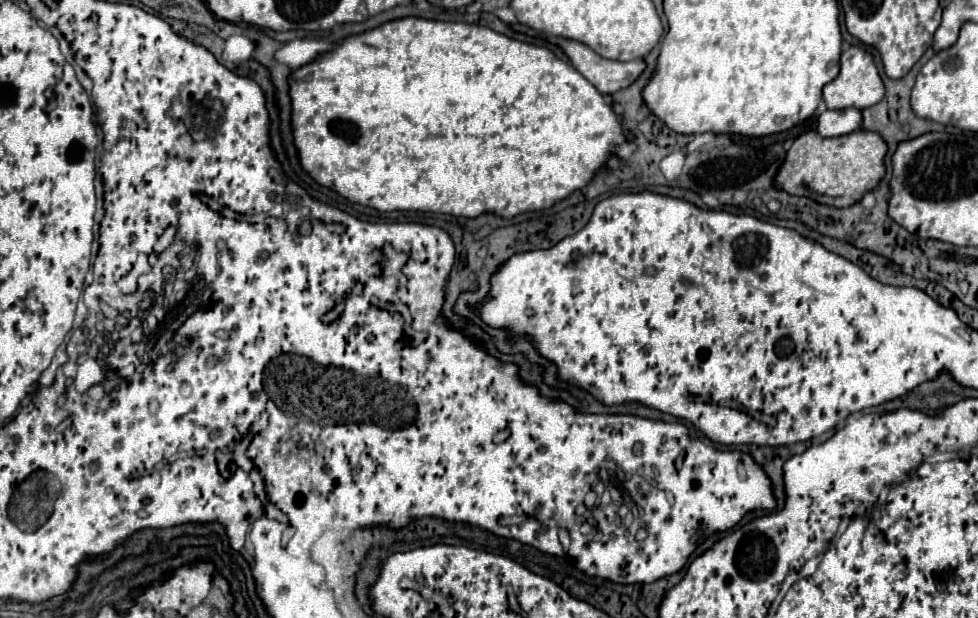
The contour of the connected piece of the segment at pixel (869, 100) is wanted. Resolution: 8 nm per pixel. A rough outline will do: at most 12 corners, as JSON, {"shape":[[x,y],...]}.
{"shape":[[852,45],[824,87],[828,109],[866,109],[884,97],[872,53]]}

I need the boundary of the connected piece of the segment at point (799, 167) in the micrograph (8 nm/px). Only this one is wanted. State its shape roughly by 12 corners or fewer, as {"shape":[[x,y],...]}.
{"shape":[[880,133],[790,147],[776,185],[850,207],[886,173]]}

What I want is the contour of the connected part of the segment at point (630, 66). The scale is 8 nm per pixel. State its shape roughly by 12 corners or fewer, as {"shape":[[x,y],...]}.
{"shape":[[548,39],[604,95],[626,89],[644,59],[612,61],[584,43]]}

